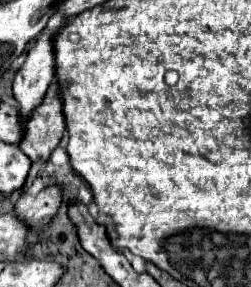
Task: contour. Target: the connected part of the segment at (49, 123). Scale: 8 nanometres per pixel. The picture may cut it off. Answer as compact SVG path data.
M51 82L47 88L43 102L29 114L27 120L27 132L25 140L21 142L21 150L35 162L35 172L31 166L27 186L33 182L33 178L39 174L39 166L47 162L49 154L57 148L61 142L63 130L65 130L65 114L61 110L61 88L57 82Z

